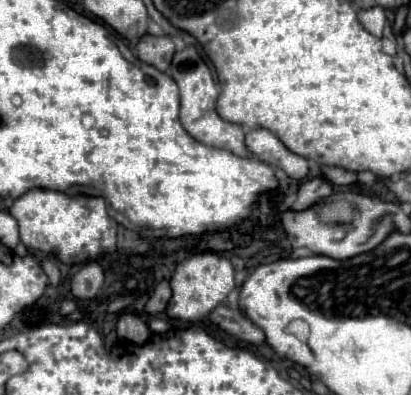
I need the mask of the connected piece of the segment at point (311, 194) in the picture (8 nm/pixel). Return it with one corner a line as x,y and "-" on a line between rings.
315,177
307,183
303,183
299,187
299,193
297,193
297,201
291,205
291,209
295,211
303,211
303,209
309,209
311,205
315,205
317,199
325,199
331,195
331,183
327,183
325,179
321,177

